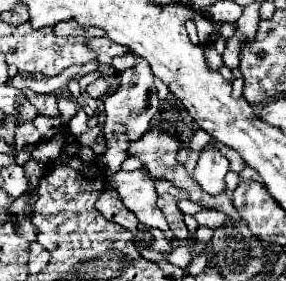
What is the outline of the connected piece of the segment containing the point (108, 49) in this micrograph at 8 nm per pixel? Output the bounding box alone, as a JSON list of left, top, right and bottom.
[90,37,130,65]

